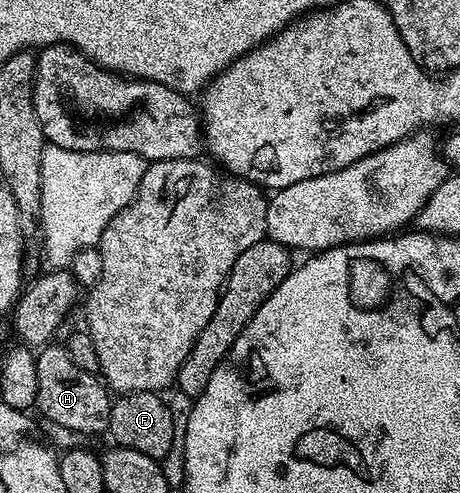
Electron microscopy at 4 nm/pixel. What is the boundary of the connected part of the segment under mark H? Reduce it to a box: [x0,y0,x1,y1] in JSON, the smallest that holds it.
[35,344,113,434]

